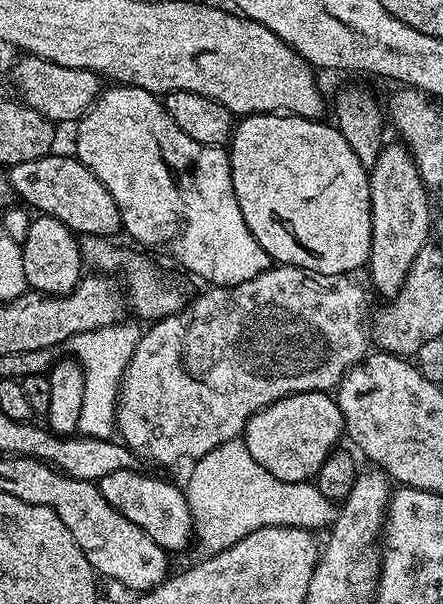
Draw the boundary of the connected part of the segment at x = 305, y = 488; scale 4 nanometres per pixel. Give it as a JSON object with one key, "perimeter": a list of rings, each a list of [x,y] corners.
{"perimeter":[[[244,440],[228,441],[207,455],[192,462],[189,482],[184,482],[183,492],[193,516],[193,531],[196,540],[206,554],[221,553],[227,547],[239,543],[251,531],[263,527],[284,525],[310,531],[328,530],[339,512],[338,502],[327,499],[313,481],[287,483],[275,479],[267,467],[259,467],[251,459]]]}

